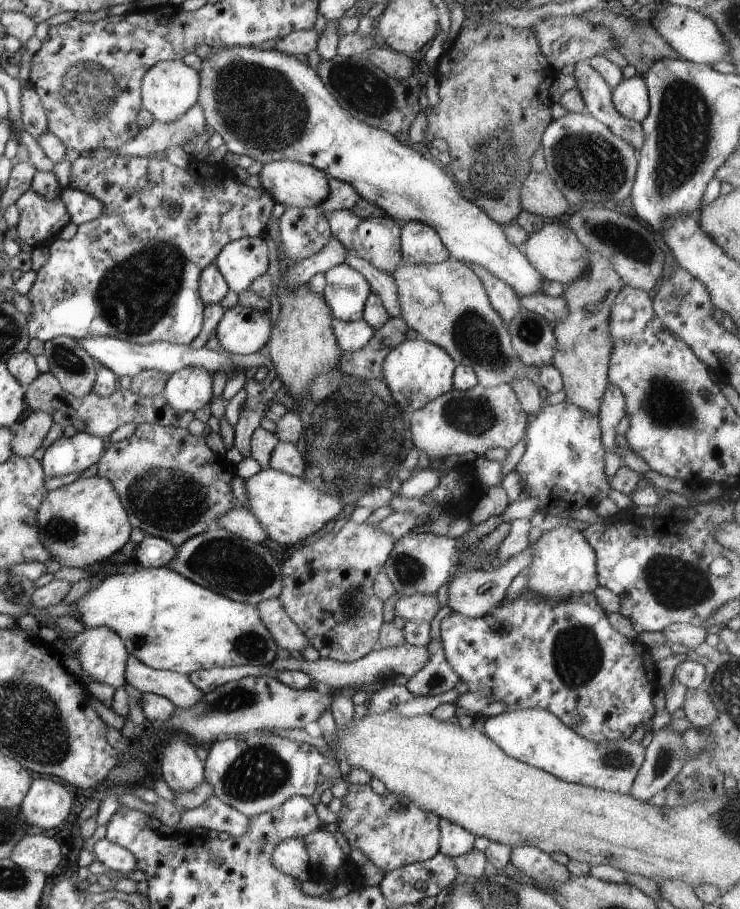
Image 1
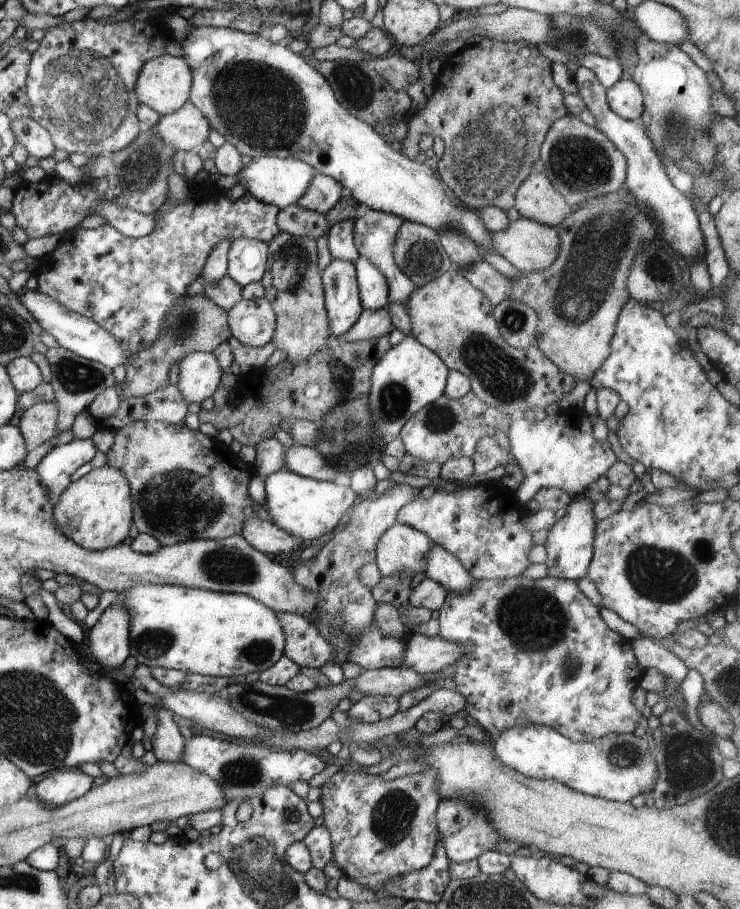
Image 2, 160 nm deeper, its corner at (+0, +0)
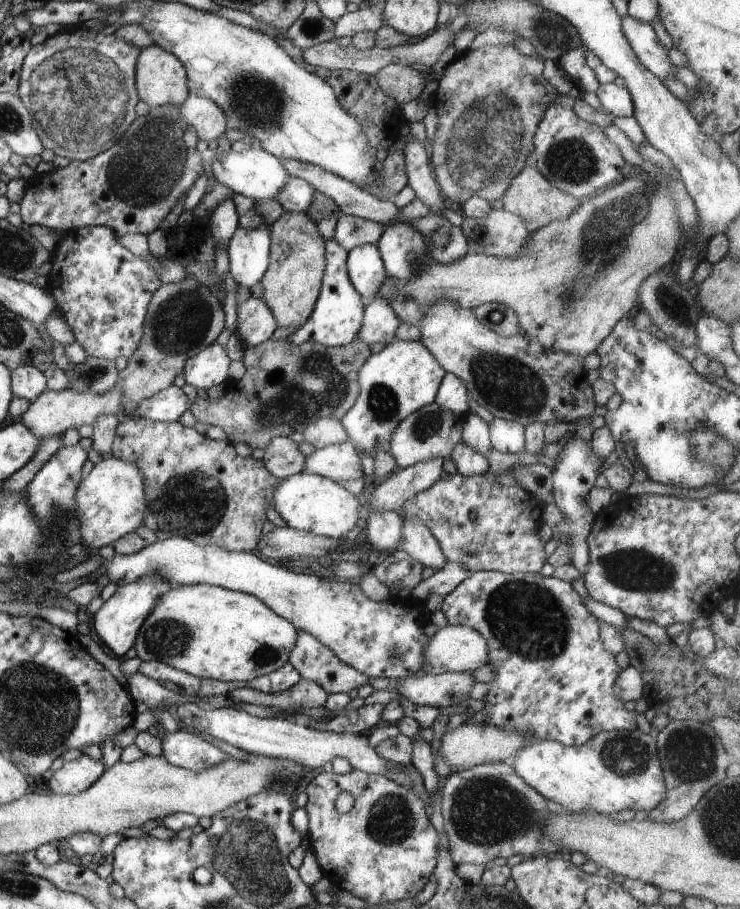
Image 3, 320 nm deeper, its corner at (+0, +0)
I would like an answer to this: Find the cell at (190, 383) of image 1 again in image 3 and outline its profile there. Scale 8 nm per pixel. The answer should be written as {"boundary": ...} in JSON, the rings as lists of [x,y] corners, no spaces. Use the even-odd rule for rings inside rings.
{"boundary":[[[214,341],[206,345],[196,356],[186,360],[182,376],[186,384],[194,386],[197,390],[208,390],[229,380],[230,362],[226,349]]]}

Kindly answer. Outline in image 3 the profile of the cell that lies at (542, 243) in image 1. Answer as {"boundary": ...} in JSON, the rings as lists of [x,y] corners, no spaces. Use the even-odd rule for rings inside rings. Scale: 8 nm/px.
{"boundary":[[[503,208],[490,209],[485,218],[478,217],[473,219],[472,217],[465,217],[460,228],[468,241],[470,253],[484,253],[495,257],[515,255],[518,251],[521,251],[530,234],[522,218]]]}

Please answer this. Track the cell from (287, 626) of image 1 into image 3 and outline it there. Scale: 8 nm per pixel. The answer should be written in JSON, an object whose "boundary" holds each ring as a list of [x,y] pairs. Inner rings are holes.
{"boundary":[[[298,631],[295,647],[289,654],[289,663],[298,671],[301,678],[312,681],[321,686],[328,695],[334,693],[349,694],[350,690],[356,690],[368,683],[368,675],[358,672],[355,668],[344,664],[335,654],[324,646],[315,636],[304,631]]]}

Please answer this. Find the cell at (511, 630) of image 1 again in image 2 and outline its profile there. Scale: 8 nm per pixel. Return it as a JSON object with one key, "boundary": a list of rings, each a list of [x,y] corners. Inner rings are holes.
{"boundary":[[[550,575],[543,579],[531,579],[524,576],[505,578],[499,581],[496,579],[476,579],[469,591],[463,593],[448,592],[442,606],[439,608],[439,635],[445,639],[458,641],[465,646],[465,655],[456,663],[456,675],[453,680],[457,685],[456,690],[462,695],[463,707],[468,712],[470,721],[486,732],[488,741],[493,741],[501,733],[508,731],[515,725],[525,727],[528,724],[553,728],[562,736],[577,743],[590,742],[608,733],[632,734],[636,730],[638,722],[643,716],[632,702],[632,693],[638,687],[638,682],[640,682],[644,670],[637,663],[630,640],[607,627],[602,617],[600,617],[599,609],[582,594],[576,581]]]}

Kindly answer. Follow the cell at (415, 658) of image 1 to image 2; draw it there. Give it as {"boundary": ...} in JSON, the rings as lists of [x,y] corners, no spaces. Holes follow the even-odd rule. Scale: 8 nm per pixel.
{"boundary":[[[420,633],[410,634],[406,640],[405,664],[422,674],[436,674],[456,663],[465,655],[465,646],[458,641],[442,638],[440,635],[428,637]]]}

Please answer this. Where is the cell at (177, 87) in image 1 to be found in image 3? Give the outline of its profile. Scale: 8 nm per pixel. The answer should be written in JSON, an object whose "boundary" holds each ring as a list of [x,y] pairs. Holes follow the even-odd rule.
{"boundary":[[[156,44],[142,47],[139,52],[135,64],[135,87],[139,100],[151,107],[181,105],[190,96],[184,65],[176,56]]]}

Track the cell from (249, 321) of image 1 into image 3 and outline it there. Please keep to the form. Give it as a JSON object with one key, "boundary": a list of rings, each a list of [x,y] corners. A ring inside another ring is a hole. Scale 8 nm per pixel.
{"boundary":[[[250,297],[237,308],[237,334],[248,344],[256,346],[270,339],[278,328],[277,320],[262,299]]]}

